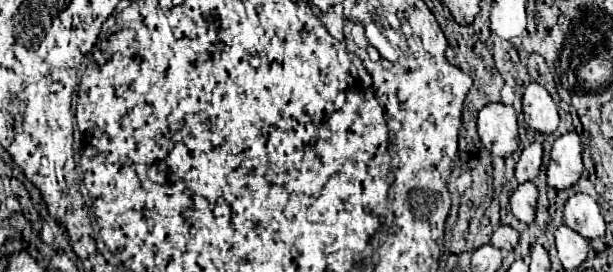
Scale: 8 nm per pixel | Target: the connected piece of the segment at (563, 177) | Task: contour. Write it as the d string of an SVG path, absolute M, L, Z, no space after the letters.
M568 132L560 136L550 154L548 164L548 186L556 190L566 190L574 186L582 176L582 140L576 132Z

